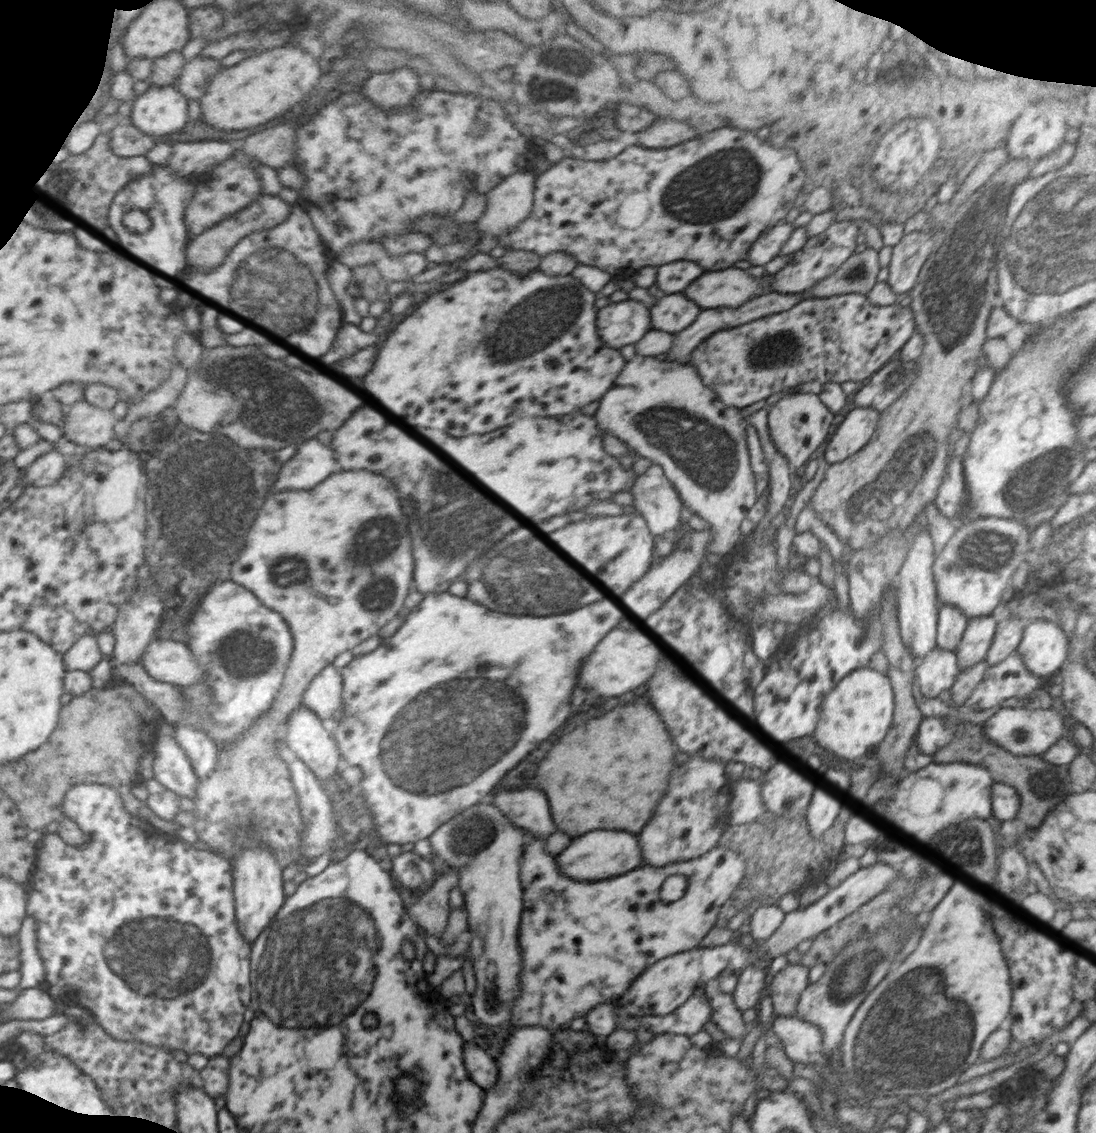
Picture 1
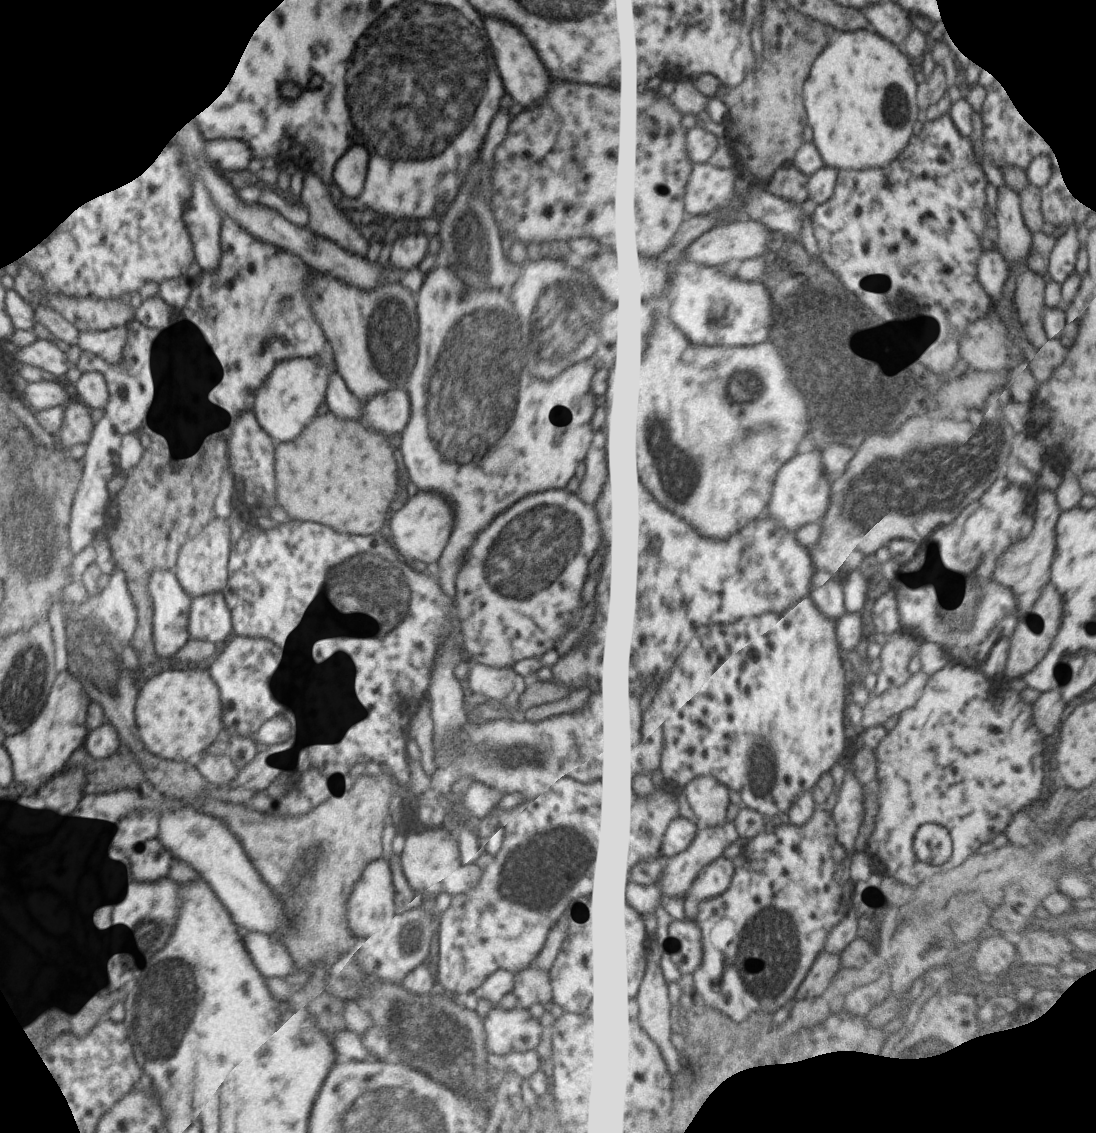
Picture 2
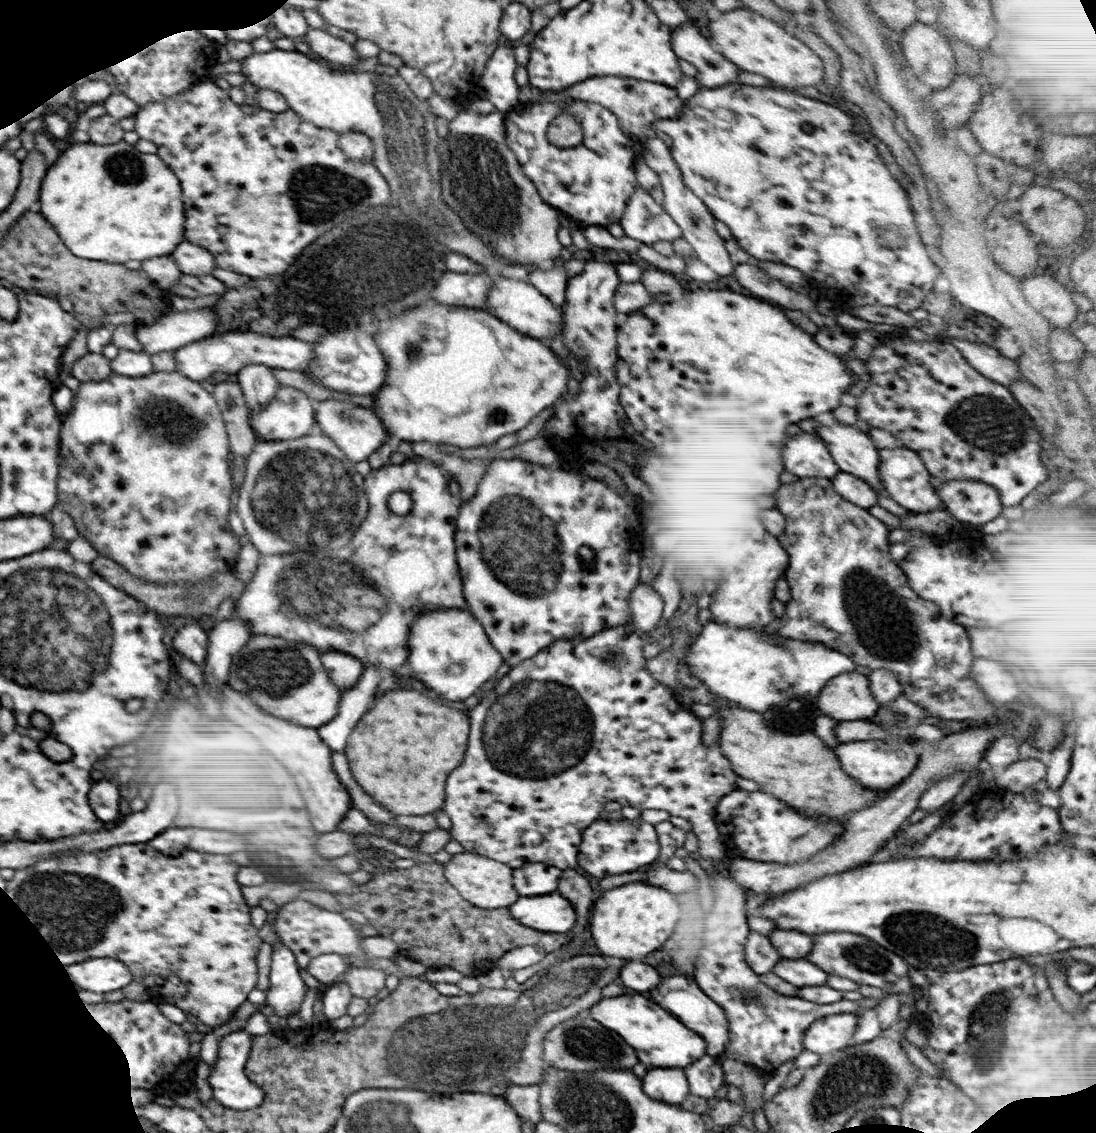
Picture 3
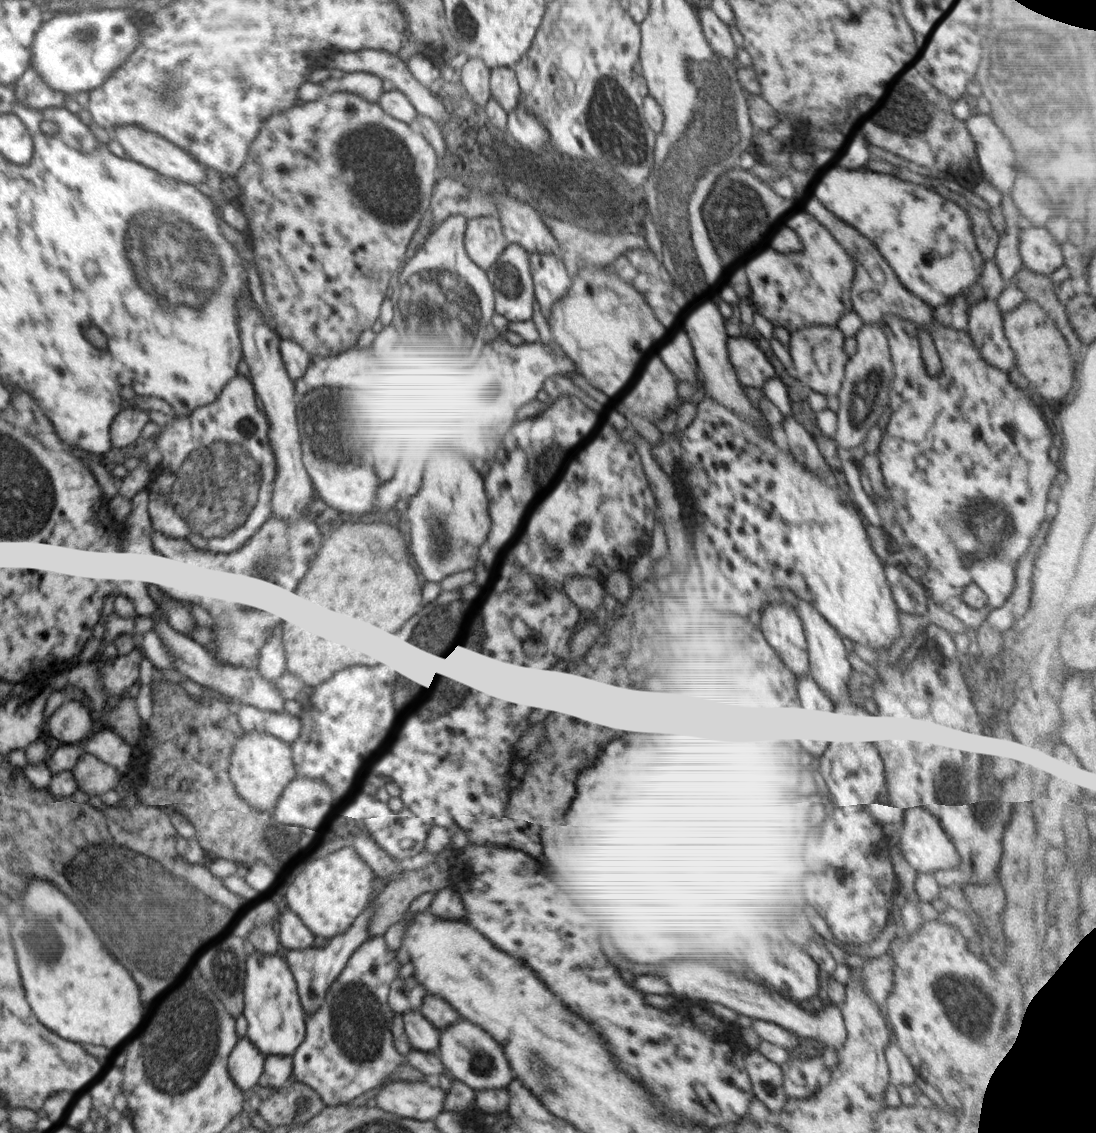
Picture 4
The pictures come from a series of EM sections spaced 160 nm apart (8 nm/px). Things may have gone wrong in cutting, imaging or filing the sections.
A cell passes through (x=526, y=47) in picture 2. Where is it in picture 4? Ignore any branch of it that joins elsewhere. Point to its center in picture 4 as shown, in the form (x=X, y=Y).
(x=154, y=151)

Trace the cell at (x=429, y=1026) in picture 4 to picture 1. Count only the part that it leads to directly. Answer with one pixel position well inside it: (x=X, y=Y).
(x=975, y=643)

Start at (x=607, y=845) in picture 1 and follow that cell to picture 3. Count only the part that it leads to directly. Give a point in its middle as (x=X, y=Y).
(x=304, y=754)

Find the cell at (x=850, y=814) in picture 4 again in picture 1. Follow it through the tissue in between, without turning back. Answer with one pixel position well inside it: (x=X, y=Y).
(x=819, y=257)

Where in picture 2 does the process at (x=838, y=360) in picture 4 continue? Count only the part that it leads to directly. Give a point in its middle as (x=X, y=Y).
(x=901, y=648)

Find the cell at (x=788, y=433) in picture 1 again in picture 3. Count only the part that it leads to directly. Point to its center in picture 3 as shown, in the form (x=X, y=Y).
(x=848, y=698)

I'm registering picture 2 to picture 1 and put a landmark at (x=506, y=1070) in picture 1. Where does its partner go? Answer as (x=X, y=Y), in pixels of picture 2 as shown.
(x=189, y=172)

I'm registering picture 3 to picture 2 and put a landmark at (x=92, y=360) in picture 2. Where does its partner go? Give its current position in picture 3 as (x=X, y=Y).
(x=303, y=966)

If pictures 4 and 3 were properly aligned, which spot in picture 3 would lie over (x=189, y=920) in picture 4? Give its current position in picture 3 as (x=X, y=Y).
(x=494, y=1030)

